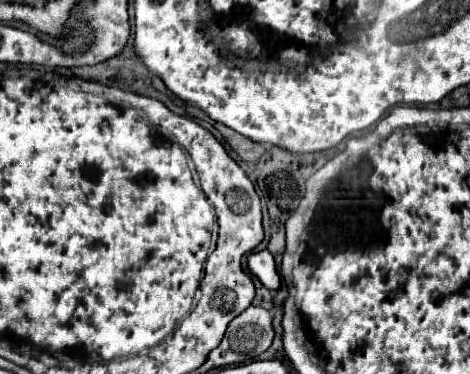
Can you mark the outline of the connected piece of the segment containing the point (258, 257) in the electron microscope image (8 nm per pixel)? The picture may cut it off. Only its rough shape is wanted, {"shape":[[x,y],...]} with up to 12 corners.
{"shape":[[267,249],[249,255],[251,271],[267,289],[279,289],[277,267]]}

